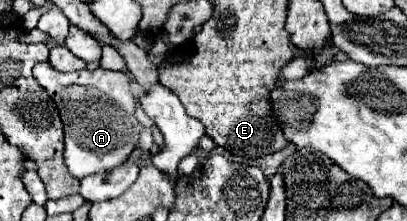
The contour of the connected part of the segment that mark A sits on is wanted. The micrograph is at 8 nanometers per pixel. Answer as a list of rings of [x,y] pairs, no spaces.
[[[47,62],[33,68],[35,78],[59,106],[59,114],[65,124],[65,164],[75,178],[111,170],[123,164],[137,148],[141,124],[135,118],[135,98],[129,88],[129,76],[125,72],[113,72],[97,68],[95,72],[57,72]]]

